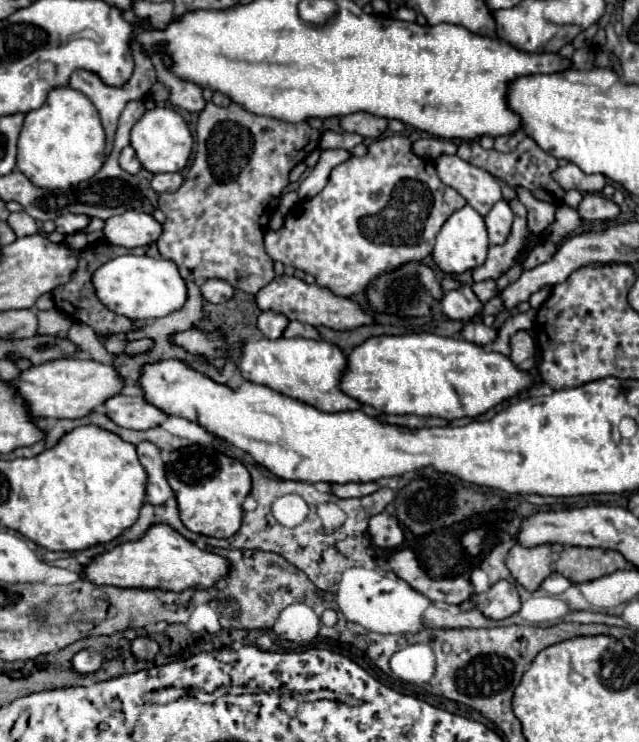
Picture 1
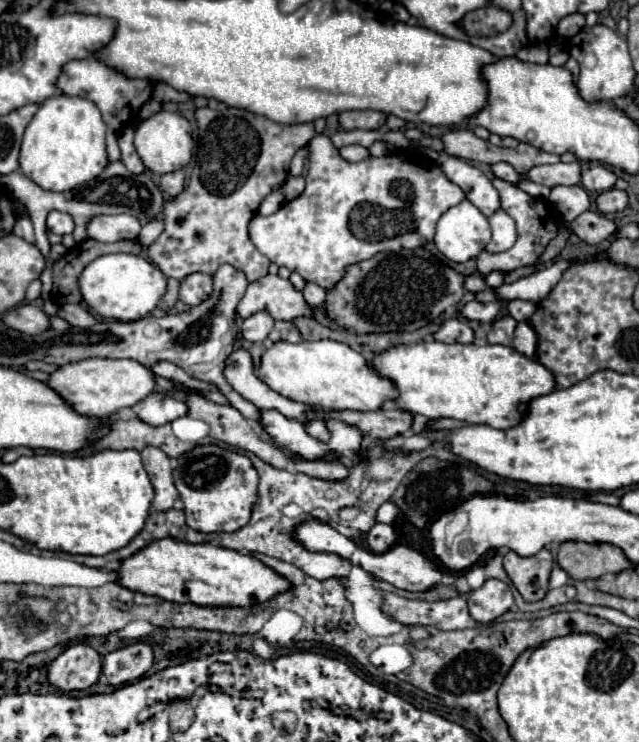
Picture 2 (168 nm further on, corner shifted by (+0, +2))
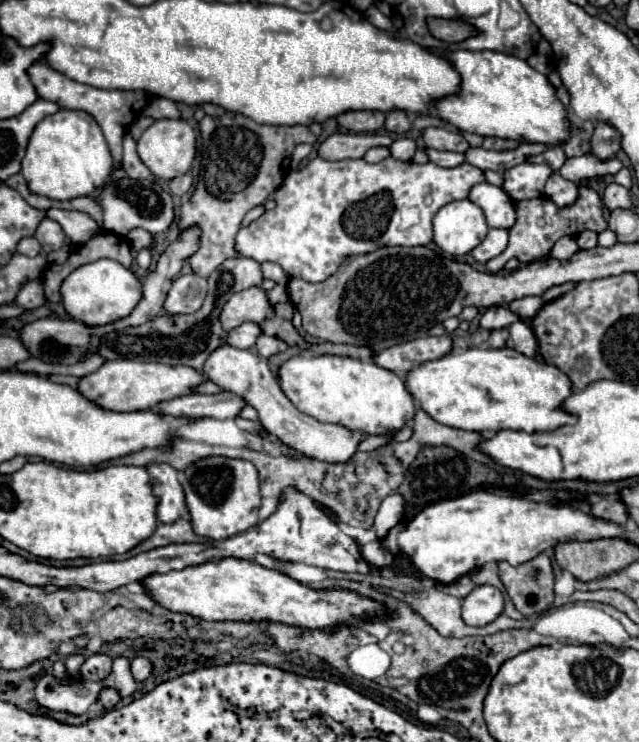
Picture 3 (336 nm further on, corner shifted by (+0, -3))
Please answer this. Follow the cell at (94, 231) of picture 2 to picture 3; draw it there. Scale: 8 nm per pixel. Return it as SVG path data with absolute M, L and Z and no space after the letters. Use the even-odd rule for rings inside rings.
M49 209L47 217L61 223L61 227L65 229L65 233L71 239L73 245L83 245L83 243L87 243L89 239L93 239L95 235L101 233L101 227L97 225L97 221L91 215L81 213L81 211Z

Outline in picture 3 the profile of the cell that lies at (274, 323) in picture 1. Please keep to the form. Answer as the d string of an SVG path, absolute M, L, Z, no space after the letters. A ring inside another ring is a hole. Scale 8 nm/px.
M243 323L241 327L235 327L233 331L229 331L229 345L239 347L239 349L251 349L259 335L261 335L261 327L257 323Z

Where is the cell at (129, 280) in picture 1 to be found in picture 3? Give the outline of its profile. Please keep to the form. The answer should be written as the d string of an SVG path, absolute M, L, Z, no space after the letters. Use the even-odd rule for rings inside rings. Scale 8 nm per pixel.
M99 259L97 263L87 263L85 267L73 271L61 285L61 295L65 309L73 319L87 325L107 325L131 315L131 311L143 299L143 283L119 261Z

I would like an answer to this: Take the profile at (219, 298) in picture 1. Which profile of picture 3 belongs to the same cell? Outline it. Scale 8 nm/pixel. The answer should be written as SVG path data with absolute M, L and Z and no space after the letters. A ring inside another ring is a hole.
M189 273L173 281L163 307L169 313L193 313L203 305L205 297L207 297L207 279Z

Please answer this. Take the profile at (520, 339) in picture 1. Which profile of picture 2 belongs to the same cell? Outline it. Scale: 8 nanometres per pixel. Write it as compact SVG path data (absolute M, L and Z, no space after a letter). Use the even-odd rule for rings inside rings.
M517 322L517 328L515 328L515 336L513 336L513 344L511 346L517 352L521 352L523 356L529 356L529 358L535 356L535 350L537 350L537 334L529 326L529 322Z

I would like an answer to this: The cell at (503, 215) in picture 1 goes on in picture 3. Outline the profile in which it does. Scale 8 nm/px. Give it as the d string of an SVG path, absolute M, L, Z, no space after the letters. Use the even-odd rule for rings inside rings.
M489 229L485 241L477 245L471 255L475 257L477 263L487 263L489 259L501 255L509 243L509 231L507 229Z

